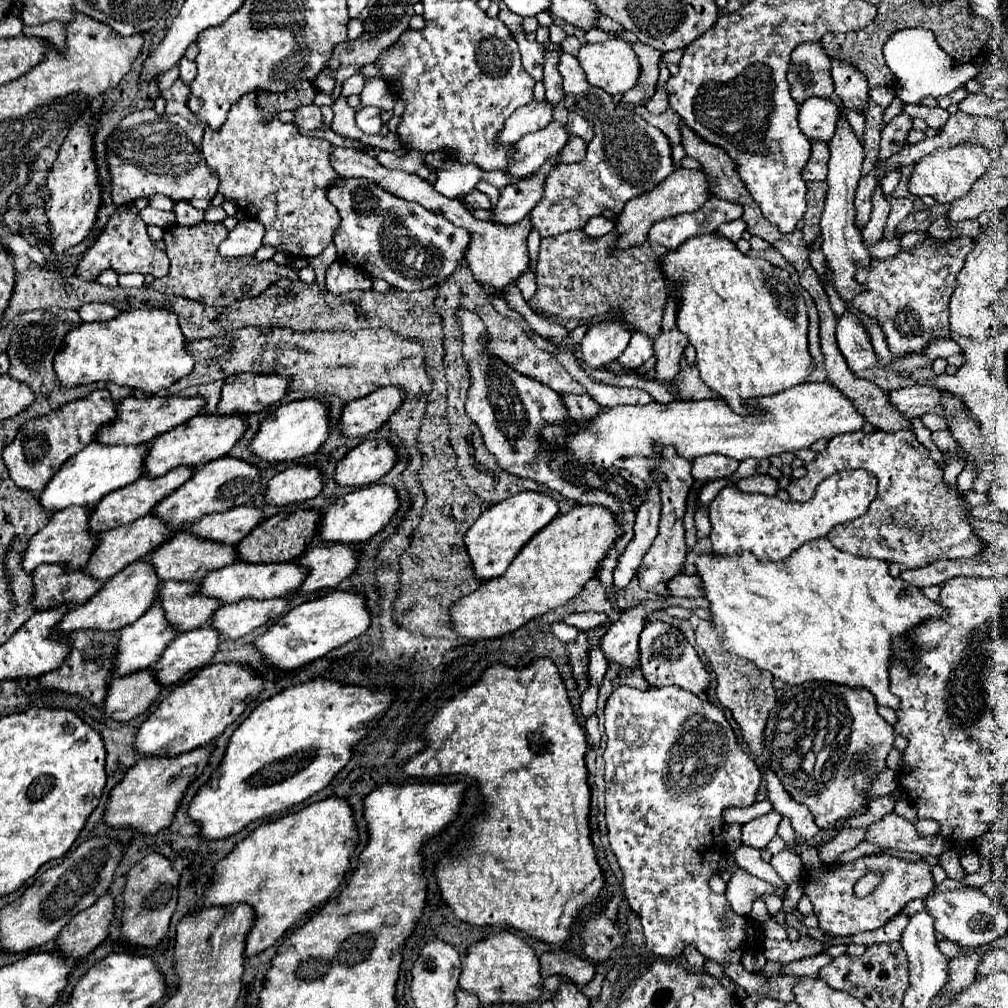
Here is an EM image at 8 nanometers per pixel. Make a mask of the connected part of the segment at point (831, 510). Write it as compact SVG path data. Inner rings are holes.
M845 470L825 478L819 486L811 502L783 502L777 496L765 494L745 494L735 484L725 486L707 506L711 518L711 542L717 554L741 554L743 550L755 554L759 560L785 560L793 550L797 550L803 542L827 536L827 532L843 522L859 518L871 504L877 494L877 478L865 470Z

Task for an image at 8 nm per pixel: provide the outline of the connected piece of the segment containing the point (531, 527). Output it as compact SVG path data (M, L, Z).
M519 492L491 508L487 508L463 536L475 576L479 580L491 580L491 578L501 576L509 568L509 564L513 562L517 552L543 526L547 526L557 516L557 512L559 512L557 502L551 496L541 494L541 492Z

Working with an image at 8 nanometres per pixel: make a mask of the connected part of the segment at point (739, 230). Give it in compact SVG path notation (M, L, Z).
M737 218L737 220L733 220L733 222L727 222L727 224L719 226L717 234L725 236L725 238L731 240L731 242L737 242L737 240L741 238L741 234L743 234L745 228L747 228L747 226L743 226L743 218Z

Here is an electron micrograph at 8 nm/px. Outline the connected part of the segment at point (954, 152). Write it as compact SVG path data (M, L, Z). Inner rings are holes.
M961 142L959 146L951 148L937 148L933 154L923 156L909 178L909 192L917 196L931 196L939 204L949 204L955 198L965 196L971 186L981 178L981 174L991 166L993 156L985 146L975 146L971 142Z

